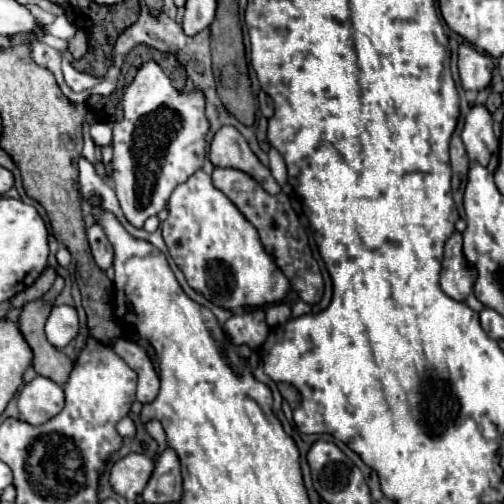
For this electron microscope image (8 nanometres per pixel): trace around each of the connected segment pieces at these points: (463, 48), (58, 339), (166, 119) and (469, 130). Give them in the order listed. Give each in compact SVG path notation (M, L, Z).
M459 45L457 67L459 67L459 77L461 77L463 89L481 91L491 81L493 61L485 53L479 53L477 49L473 49L469 45Z
M55 305L45 325L45 333L51 345L63 349L77 335L77 331L79 331L77 311L69 305Z
M155 61L143 63L133 83L125 89L123 121L113 123L113 143L111 143L113 145L113 181L115 181L115 193L119 197L121 209L133 227L141 229L145 219L157 215L167 205L171 191L179 183L187 181L197 169L203 167L205 133L209 129L203 107L205 107L205 99L201 91L191 91L191 93L177 91Z
M473 105L465 117L461 133L471 163L487 165L491 155L499 149L499 141L493 133L493 117L485 105Z

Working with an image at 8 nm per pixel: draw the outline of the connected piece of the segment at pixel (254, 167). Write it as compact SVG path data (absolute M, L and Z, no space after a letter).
M221 127L215 133L209 145L209 161L215 167L239 167L241 171L247 171L267 193L281 193L281 187L277 181L273 181L271 171L265 169L265 165L255 157L235 127Z

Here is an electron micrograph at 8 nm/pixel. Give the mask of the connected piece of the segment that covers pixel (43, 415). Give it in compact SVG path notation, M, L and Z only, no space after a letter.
M37 375L33 381L25 383L19 393L21 419L31 425L45 423L63 409L63 399L63 389L57 383Z

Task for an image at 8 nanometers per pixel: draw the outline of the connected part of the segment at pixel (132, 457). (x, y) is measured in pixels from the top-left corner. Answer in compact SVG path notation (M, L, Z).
M129 453L119 459L111 469L111 485L125 499L135 499L143 493L151 473L155 469L155 461L143 453Z

